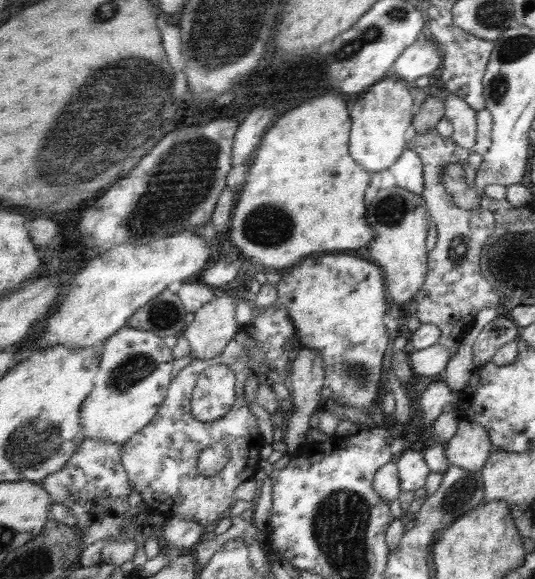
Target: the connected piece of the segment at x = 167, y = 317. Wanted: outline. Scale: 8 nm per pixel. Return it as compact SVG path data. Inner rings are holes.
M168 289L162 295L156 296L151 304L140 308L128 326L155 332L164 338L166 336L178 337L187 331L189 325L186 322L186 316L188 313L179 293Z

